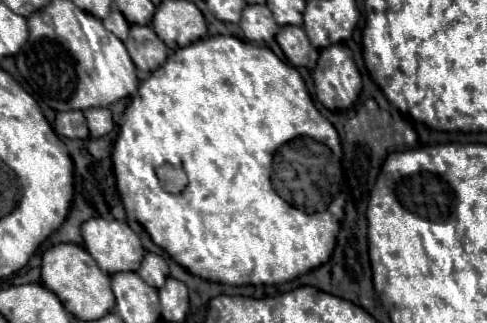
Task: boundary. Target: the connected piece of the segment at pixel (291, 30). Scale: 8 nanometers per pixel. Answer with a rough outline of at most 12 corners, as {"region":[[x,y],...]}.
{"region":[[281,27],[277,43],[293,67],[313,69],[319,51],[301,27]]}

